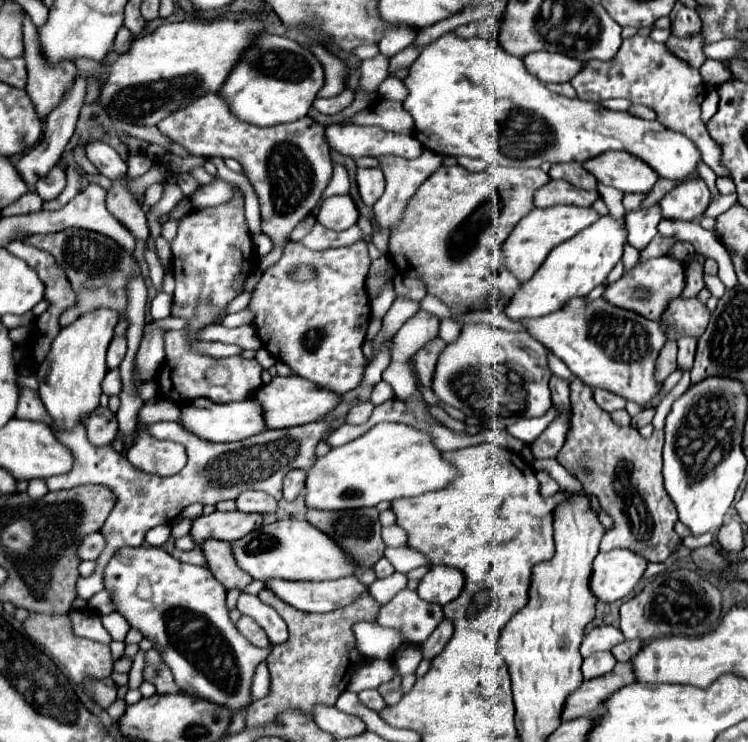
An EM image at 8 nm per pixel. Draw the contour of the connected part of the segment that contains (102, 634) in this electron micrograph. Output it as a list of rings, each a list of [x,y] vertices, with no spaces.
[[[82,608],[82,610],[70,610],[70,624],[72,624],[72,632],[80,638],[88,638],[88,640],[96,640],[102,644],[110,644],[112,638],[110,634],[104,630],[102,622],[100,622],[100,614],[94,612],[92,608]]]

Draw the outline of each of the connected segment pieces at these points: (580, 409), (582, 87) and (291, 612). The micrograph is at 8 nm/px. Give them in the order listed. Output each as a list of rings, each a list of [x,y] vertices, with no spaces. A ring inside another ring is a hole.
[[[574,378],[570,382],[570,402],[572,402],[572,424],[566,436],[562,450],[558,452],[556,460],[582,482],[582,486],[600,498],[602,508],[612,516],[614,528],[604,534],[600,542],[600,552],[608,552],[614,548],[628,548],[648,562],[666,562],[672,552],[680,546],[680,536],[674,532],[674,522],[678,520],[676,506],[668,492],[664,490],[662,480],[662,444],[664,444],[664,430],[654,430],[650,438],[640,436],[640,432],[632,426],[616,426],[608,412],[598,408],[592,398],[592,388]]]
[[[636,34],[634,38],[628,38],[622,42],[616,58],[608,62],[586,62],[584,70],[572,78],[572,88],[576,90],[580,100],[600,102],[608,98],[626,98],[632,104],[644,104],[652,108],[658,114],[658,122],[668,126],[670,130],[682,132],[696,146],[700,146],[702,158],[706,164],[714,170],[716,176],[732,178],[728,168],[722,164],[722,150],[720,146],[710,138],[706,124],[700,118],[700,102],[704,98],[704,80],[696,68],[680,60],[676,54],[672,54],[664,42],[654,42],[650,36]]]
[[[262,588],[258,598],[268,602],[278,610],[290,630],[290,638],[284,644],[274,646],[272,654],[268,656],[268,670],[270,670],[270,692],[262,700],[254,700],[248,706],[246,726],[264,726],[270,722],[280,710],[298,708],[298,710],[312,710],[316,702],[334,706],[336,698],[346,690],[352,674],[364,664],[364,656],[356,648],[356,638],[352,634],[352,624],[356,622],[374,622],[378,616],[380,606],[370,594],[362,594],[352,606],[342,610],[332,610],[326,614],[308,614],[300,612],[294,606],[288,606],[280,600],[272,590]]]

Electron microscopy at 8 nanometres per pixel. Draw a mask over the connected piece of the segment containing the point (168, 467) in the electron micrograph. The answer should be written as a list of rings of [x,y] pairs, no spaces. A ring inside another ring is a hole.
[[[138,422],[138,436],[132,448],[126,452],[126,458],[136,468],[160,474],[160,476],[172,476],[178,474],[178,470],[186,462],[186,450],[182,445],[172,445],[166,440],[160,442],[148,432],[148,426]]]

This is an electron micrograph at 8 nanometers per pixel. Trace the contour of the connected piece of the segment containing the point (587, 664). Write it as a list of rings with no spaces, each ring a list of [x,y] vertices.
[[[610,652],[592,654],[592,658],[586,658],[584,664],[582,664],[584,680],[592,680],[592,678],[596,678],[596,676],[608,674],[608,672],[614,668],[614,664],[616,664],[616,660],[612,658]]]

